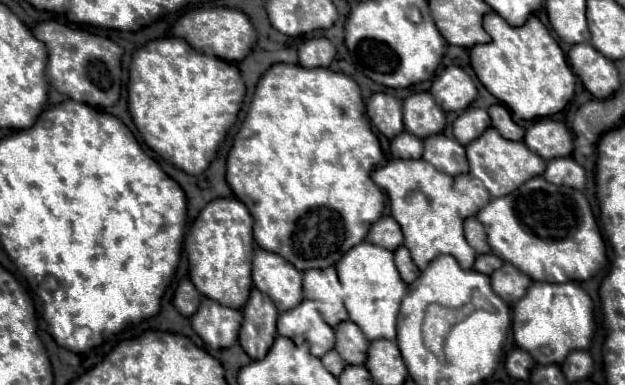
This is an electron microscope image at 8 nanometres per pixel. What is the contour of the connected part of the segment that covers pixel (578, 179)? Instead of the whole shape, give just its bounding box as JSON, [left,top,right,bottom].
[543,157,585,191]

